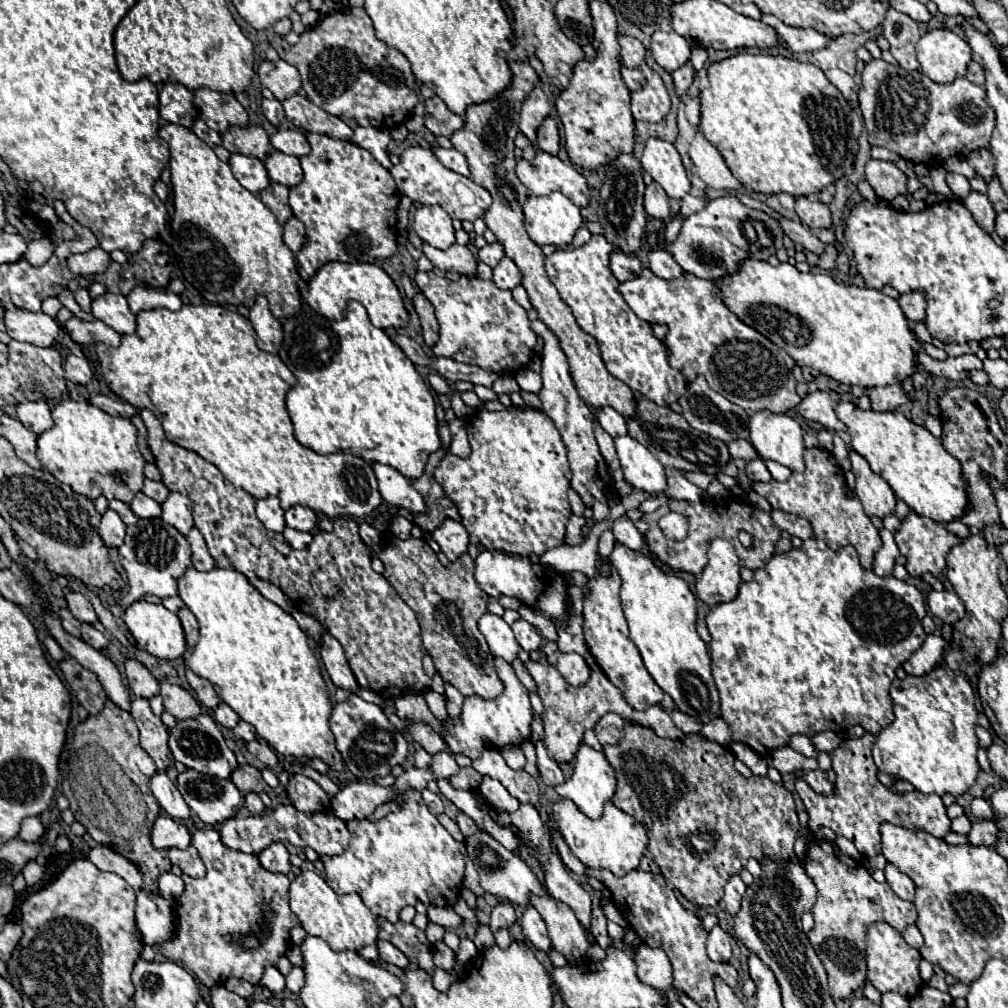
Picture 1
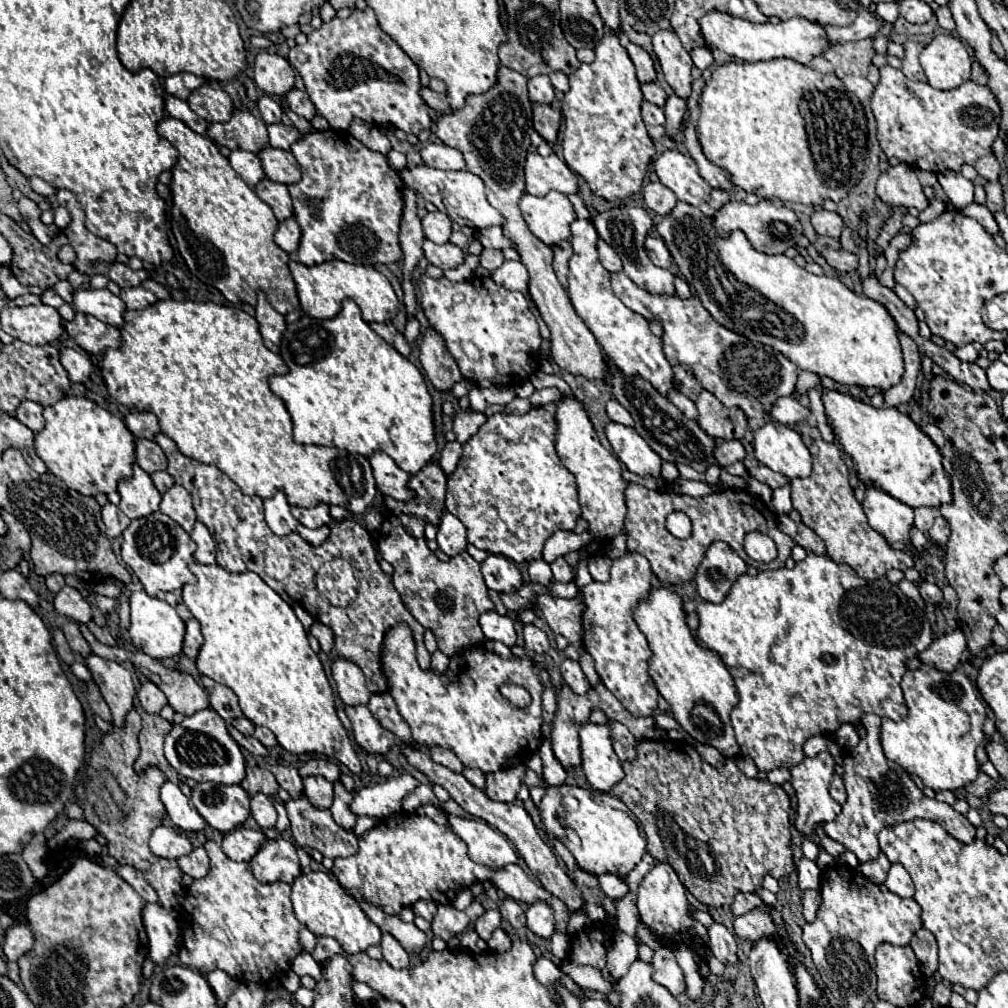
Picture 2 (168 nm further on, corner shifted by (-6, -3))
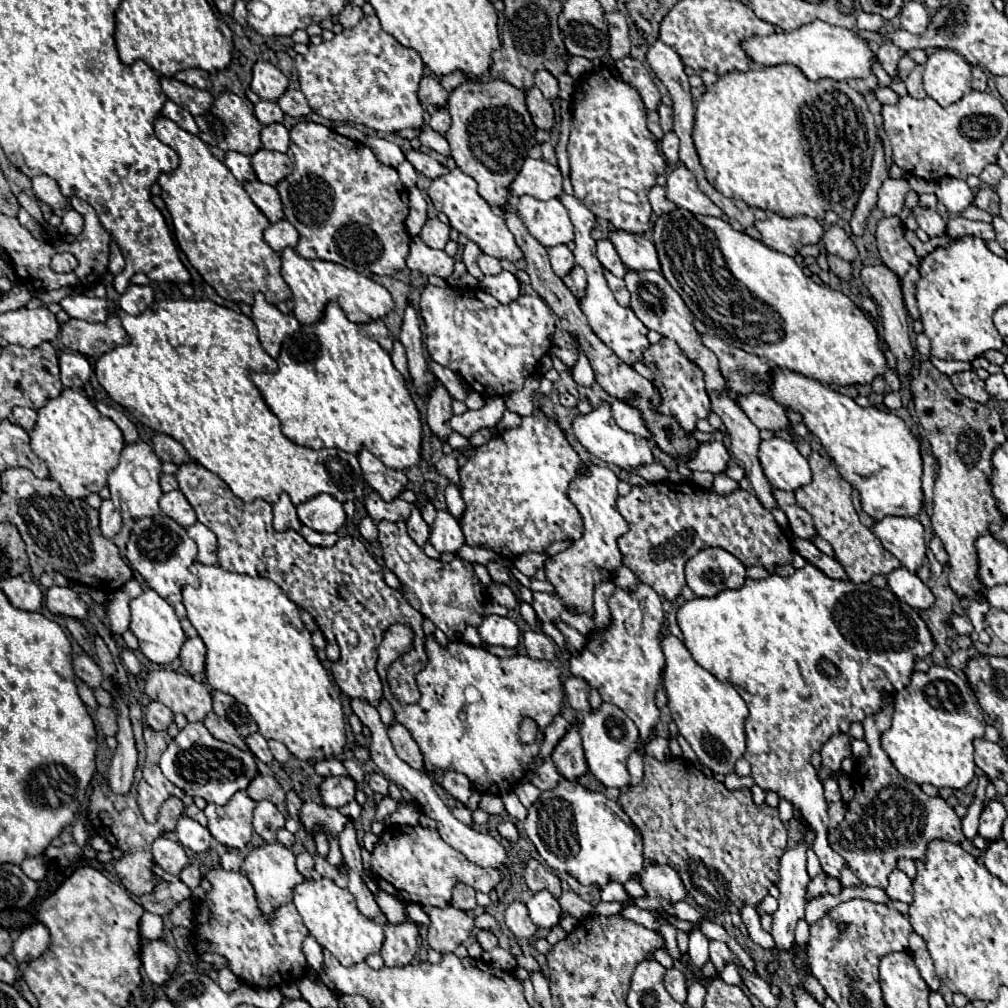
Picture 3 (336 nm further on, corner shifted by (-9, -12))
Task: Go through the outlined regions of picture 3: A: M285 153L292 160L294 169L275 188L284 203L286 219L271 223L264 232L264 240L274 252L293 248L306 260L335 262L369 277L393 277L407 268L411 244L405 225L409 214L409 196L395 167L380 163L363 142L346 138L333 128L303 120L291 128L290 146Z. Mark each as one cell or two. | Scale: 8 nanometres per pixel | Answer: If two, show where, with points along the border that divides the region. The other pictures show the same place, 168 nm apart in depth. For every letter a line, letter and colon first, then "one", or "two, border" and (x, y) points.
A: two, border (287, 219), (299, 236), (295, 248)

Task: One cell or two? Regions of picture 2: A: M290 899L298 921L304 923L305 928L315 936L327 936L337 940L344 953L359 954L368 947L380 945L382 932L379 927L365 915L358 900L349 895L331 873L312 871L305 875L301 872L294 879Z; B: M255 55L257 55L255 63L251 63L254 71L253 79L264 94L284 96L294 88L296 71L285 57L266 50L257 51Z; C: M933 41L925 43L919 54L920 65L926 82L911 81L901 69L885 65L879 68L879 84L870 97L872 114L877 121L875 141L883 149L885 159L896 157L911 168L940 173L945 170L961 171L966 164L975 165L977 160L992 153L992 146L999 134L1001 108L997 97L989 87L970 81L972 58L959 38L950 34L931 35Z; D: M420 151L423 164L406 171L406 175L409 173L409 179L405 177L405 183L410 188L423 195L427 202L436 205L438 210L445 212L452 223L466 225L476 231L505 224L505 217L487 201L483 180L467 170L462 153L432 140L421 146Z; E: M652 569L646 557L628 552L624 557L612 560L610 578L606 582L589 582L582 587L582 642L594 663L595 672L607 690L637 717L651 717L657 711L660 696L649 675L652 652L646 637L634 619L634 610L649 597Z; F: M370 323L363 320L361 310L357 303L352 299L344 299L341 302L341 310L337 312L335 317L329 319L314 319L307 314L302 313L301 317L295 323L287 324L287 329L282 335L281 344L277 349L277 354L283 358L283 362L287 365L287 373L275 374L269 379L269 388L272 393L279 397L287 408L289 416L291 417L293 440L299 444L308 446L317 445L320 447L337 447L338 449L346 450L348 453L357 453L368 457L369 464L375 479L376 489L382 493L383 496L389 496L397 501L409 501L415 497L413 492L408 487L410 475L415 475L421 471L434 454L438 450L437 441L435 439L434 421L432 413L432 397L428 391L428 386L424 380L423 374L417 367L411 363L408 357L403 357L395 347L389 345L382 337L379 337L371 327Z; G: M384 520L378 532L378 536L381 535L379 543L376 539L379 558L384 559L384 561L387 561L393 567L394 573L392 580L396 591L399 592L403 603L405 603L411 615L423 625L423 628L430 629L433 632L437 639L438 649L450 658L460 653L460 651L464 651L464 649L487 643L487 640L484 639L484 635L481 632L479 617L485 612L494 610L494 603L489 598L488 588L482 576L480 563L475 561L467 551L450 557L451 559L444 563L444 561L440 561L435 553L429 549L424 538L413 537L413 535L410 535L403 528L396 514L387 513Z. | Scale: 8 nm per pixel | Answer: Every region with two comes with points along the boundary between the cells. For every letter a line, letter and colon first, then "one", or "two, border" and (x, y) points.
A: one
B: one
C: two, border (969, 80), (965, 80), (955, 88), (948, 90), (934, 88), (926, 82)
D: two, border (423, 164), (441, 169), (456, 170), (465, 168)
E: one
F: two, border (369, 457), (376, 449), (382, 450), (398, 466), (410, 474)
G: one

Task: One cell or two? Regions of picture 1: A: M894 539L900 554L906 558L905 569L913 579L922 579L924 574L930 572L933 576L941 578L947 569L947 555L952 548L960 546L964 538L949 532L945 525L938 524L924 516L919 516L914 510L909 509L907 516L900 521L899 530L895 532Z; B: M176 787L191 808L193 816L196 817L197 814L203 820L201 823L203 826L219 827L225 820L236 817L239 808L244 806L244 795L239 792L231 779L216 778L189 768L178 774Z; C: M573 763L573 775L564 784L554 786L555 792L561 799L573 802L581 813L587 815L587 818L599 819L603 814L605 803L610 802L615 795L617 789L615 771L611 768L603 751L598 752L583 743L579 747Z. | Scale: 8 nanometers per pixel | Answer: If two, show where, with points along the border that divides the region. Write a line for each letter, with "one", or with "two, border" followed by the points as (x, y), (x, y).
A: one
B: one
C: one

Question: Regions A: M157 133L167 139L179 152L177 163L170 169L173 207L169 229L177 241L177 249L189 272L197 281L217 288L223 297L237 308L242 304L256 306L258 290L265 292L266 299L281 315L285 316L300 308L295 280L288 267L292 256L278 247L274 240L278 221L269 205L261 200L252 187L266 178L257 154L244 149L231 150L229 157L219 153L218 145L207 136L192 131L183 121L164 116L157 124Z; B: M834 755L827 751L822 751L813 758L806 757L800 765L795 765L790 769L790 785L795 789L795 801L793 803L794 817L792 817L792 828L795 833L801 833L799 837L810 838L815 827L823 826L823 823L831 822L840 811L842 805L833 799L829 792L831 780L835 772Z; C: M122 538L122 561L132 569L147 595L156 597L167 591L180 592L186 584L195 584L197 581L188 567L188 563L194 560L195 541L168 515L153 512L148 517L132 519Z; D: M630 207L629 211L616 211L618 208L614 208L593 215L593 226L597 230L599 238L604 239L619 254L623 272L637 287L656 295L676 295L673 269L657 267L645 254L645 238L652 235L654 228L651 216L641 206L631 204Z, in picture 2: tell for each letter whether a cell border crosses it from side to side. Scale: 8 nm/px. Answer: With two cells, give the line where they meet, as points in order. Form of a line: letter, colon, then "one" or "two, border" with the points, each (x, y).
A: two, border (228, 158), (232, 169), (251, 188)
B: one
C: one
D: one

